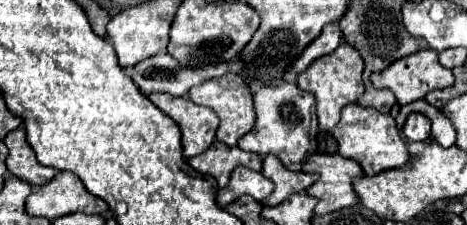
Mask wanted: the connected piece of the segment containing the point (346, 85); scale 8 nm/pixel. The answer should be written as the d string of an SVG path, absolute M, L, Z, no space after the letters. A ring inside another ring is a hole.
M341 43L333 53L317 59L315 63L309 65L309 69L305 69L299 75L297 85L303 91L311 91L317 99L317 117L319 117L319 127L323 131L333 129L339 121L341 109L349 103L355 103L365 93L361 75L363 75L363 59L361 59L359 51L355 47L351 47L349 43Z

